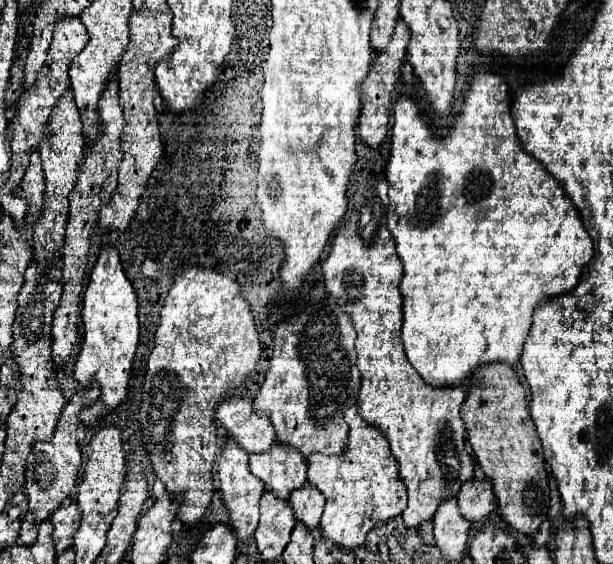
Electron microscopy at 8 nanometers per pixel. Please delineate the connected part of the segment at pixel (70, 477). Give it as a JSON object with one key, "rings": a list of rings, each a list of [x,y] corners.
{"rings":[[[90,385],[82,391],[78,391],[70,403],[64,407],[64,411],[60,413],[58,425],[56,425],[56,433],[54,439],[50,443],[34,443],[34,451],[28,455],[28,465],[26,465],[26,495],[28,495],[28,513],[22,521],[22,531],[18,541],[22,545],[34,545],[36,543],[36,531],[38,525],[46,519],[50,519],[50,515],[60,509],[64,503],[70,501],[74,487],[78,483],[78,471],[82,467],[82,455],[80,455],[80,447],[78,447],[78,439],[76,439],[76,429],[78,429],[78,415],[86,405],[94,405],[96,399],[100,397],[100,389],[96,385]]]}

